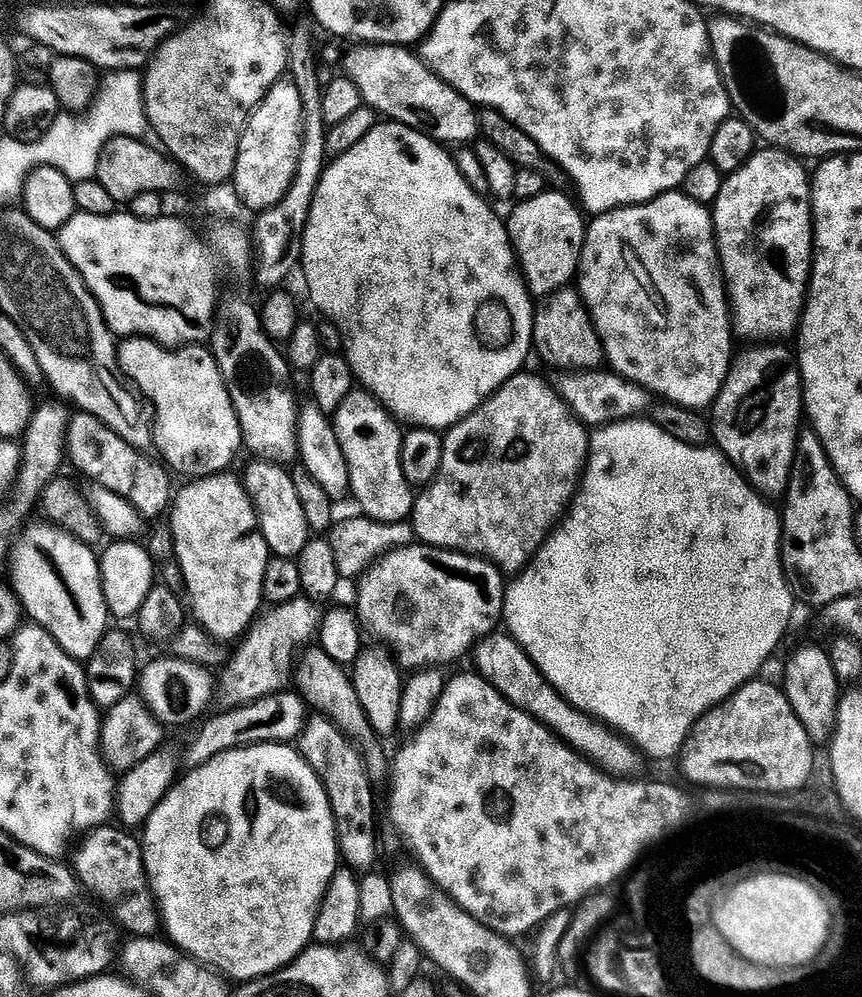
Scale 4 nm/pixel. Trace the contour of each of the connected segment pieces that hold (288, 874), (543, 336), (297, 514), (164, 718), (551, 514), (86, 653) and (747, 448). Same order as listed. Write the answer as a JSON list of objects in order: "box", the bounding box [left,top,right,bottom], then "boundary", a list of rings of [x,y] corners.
[{"box":[142,744,342,981],"boundary":[[[255,744],[249,748],[235,748],[218,754],[218,758],[210,758],[210,762],[200,768],[191,769],[186,775],[188,776],[182,776],[163,793],[160,804],[142,828],[145,870],[148,872],[148,881],[159,907],[163,931],[168,931],[167,939],[183,955],[223,974],[229,981],[271,977],[280,969],[294,963],[304,949],[313,943],[316,935],[316,916],[323,906],[328,887],[336,877],[336,870],[342,864],[330,798],[318,774],[314,774],[312,767],[300,757],[299,751],[288,744]]]},{"box":[532,290,605,373],"boundary":[[[561,290],[547,297],[544,304],[535,309],[532,317],[532,343],[535,355],[541,356],[552,368],[564,368],[569,373],[590,372],[599,369],[605,363],[604,347],[588,307],[579,291]]]},{"box":[242,462,310,558],"boundary":[[[252,462],[245,472],[242,472],[242,483],[244,489],[250,494],[264,492],[255,497],[256,514],[260,517],[259,531],[268,541],[269,549],[277,556],[289,555],[293,558],[299,557],[310,539],[310,529],[307,524],[307,515],[303,513],[296,493],[298,484],[287,476],[281,465],[271,462]]]},{"box":[138,658,217,725],"boundary":[[[177,658],[169,659],[156,660],[145,672],[143,669],[139,673],[138,695],[161,725],[188,724],[196,719],[199,721],[205,715],[203,712],[208,702],[210,706],[217,689],[217,675],[207,672],[210,670],[198,663],[188,663],[187,660]]]},{"box":[410,370,589,574],"boundary":[[[528,370],[510,377],[480,407],[447,429],[442,466],[436,479],[415,497],[412,506],[410,525],[416,531],[415,539],[430,548],[483,556],[505,574],[519,573],[544,545],[565,515],[566,505],[576,495],[588,462],[589,439],[589,429],[576,419],[553,385],[551,388]]]},{"box":[10,527,110,662],"boundary":[[[47,527],[23,529],[14,552],[16,573],[10,584],[27,619],[44,627],[73,660],[88,662],[110,632],[110,613],[100,577],[100,562],[89,545],[69,532]]]},{"box":[710,342,806,498],"boundary":[[[760,342],[755,346],[748,346],[744,353],[737,355],[732,362],[732,369],[728,371],[726,382],[722,386],[722,390],[718,394],[718,398],[713,402],[710,409],[710,436],[714,441],[715,447],[719,448],[747,478],[748,483],[756,489],[757,492],[763,494],[765,497],[777,498],[783,497],[788,491],[788,483],[790,482],[790,474],[794,466],[794,458],[796,457],[796,443],[798,442],[798,434],[802,431],[802,421],[805,419],[806,413],[804,411],[804,383],[800,380],[800,366],[797,357],[794,355],[791,347],[783,348],[780,342]]]}]

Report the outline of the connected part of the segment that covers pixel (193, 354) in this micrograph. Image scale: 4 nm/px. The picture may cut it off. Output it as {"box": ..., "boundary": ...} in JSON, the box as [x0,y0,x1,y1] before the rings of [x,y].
{"box":[118,338,244,478],"boundary":[[[128,338],[119,345],[118,368],[152,403],[156,411],[152,429],[154,448],[160,451],[159,459],[173,473],[188,476],[184,478],[203,478],[219,476],[231,469],[228,467],[242,452],[244,435],[230,390],[207,347],[180,346],[173,350],[155,340]]]}

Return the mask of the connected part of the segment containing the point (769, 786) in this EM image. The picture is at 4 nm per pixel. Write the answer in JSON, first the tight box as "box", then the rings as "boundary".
{"box":[682,678,816,793],"boundary":[[[753,678],[753,679],[749,680],[747,684],[743,684],[742,687],[737,688],[736,691],[733,692],[732,695],[728,697],[728,699],[723,700],[722,703],[717,704],[716,707],[714,707],[714,708],[711,708],[711,710],[709,710],[709,712],[707,712],[707,714],[705,716],[703,716],[703,718],[701,718],[695,726],[692,727],[692,733],[690,735],[688,735],[688,740],[685,742],[684,747],[682,749],[682,757],[684,756],[684,776],[686,779],[689,780],[689,782],[687,781],[687,783],[689,785],[698,786],[698,785],[694,785],[694,784],[706,784],[706,785],[702,785],[702,786],[711,786],[713,789],[731,789],[731,790],[757,788],[761,792],[773,792],[774,793],[777,788],[787,788],[788,787],[788,788],[794,788],[795,790],[803,789],[804,786],[807,785],[809,783],[809,781],[811,781],[813,779],[813,778],[811,778],[812,767],[814,767],[816,764],[816,756],[814,753],[812,753],[812,751],[814,751],[814,748],[808,739],[808,735],[806,734],[806,730],[802,726],[802,722],[798,722],[798,718],[792,712],[792,707],[790,706],[790,702],[786,698],[786,694],[784,693],[783,687],[776,685],[776,688],[775,688],[774,685],[767,684],[766,681],[760,680],[760,679],[761,678]]]}

